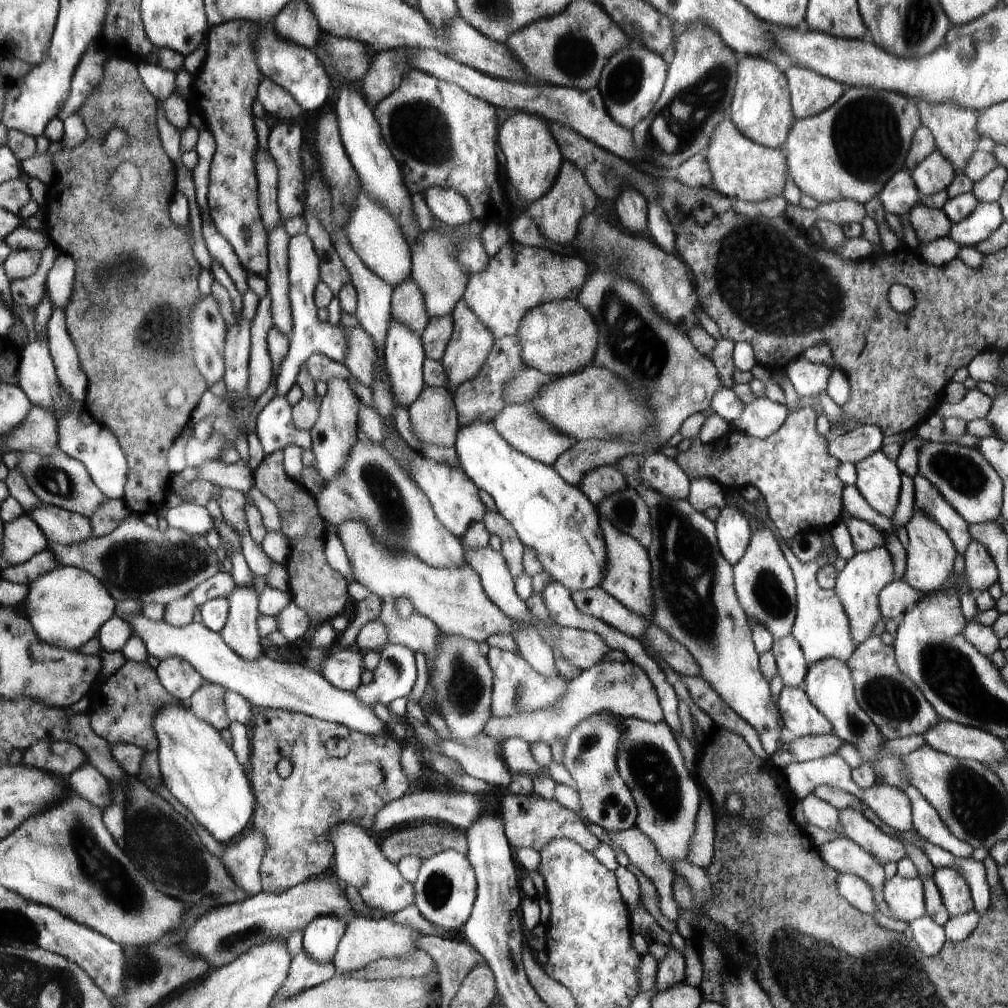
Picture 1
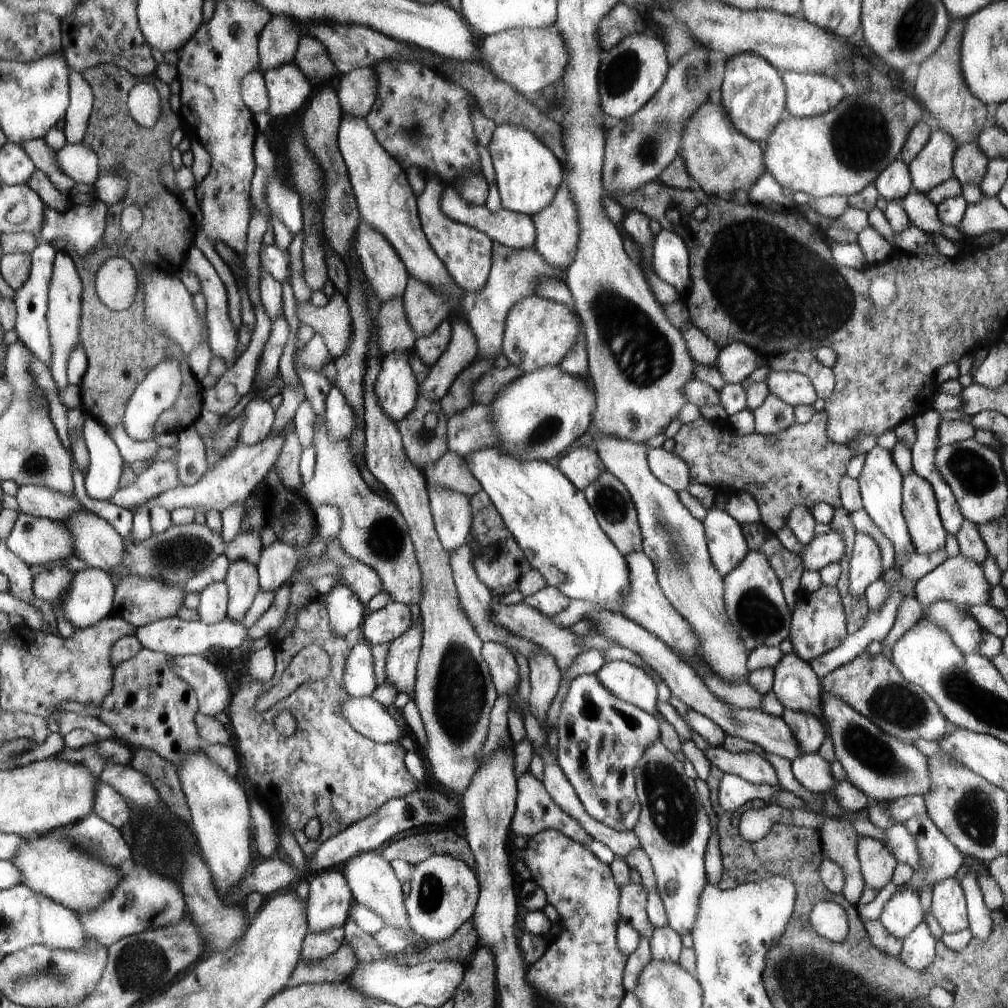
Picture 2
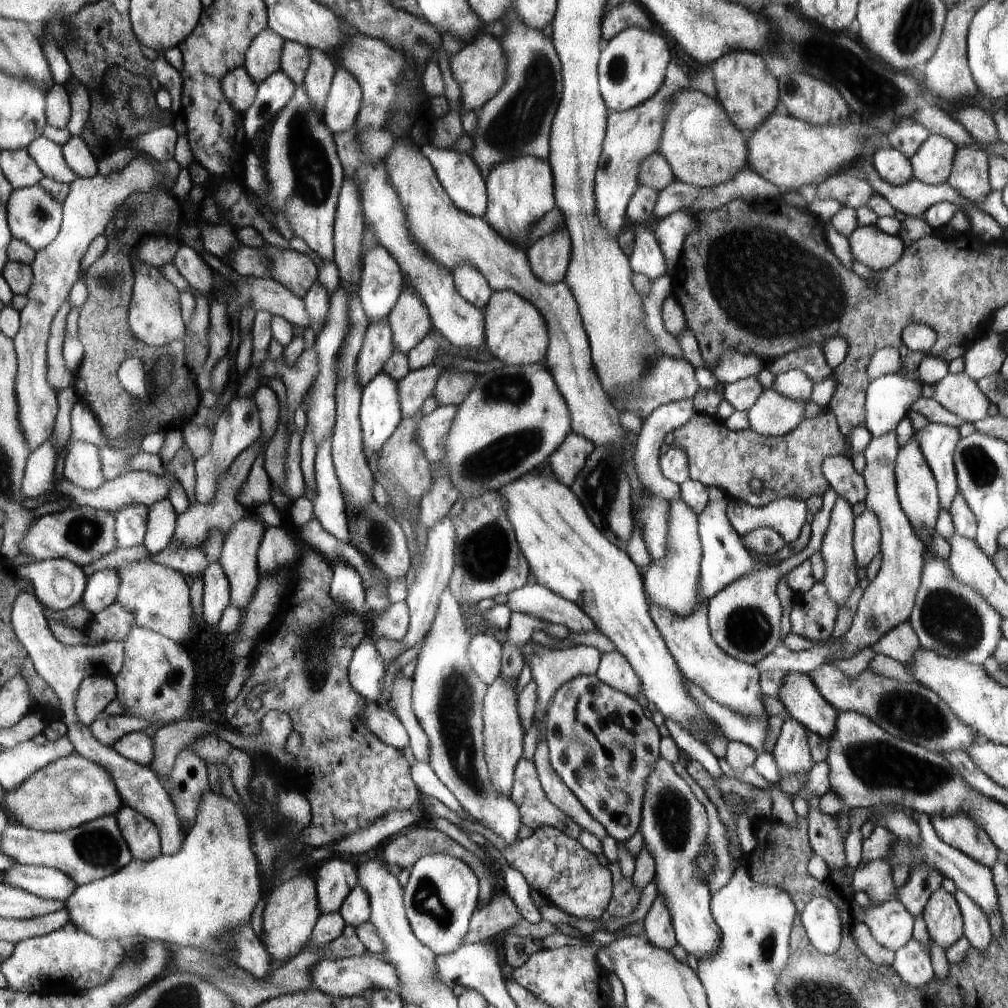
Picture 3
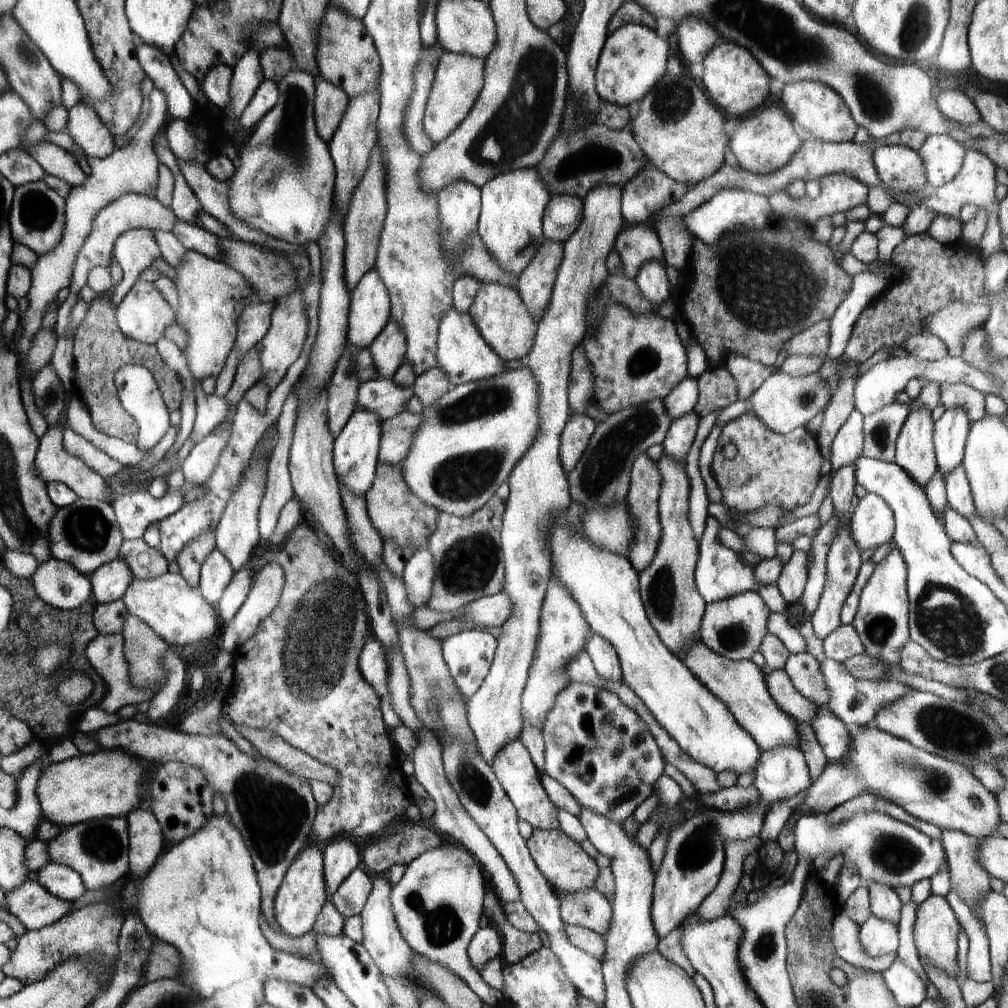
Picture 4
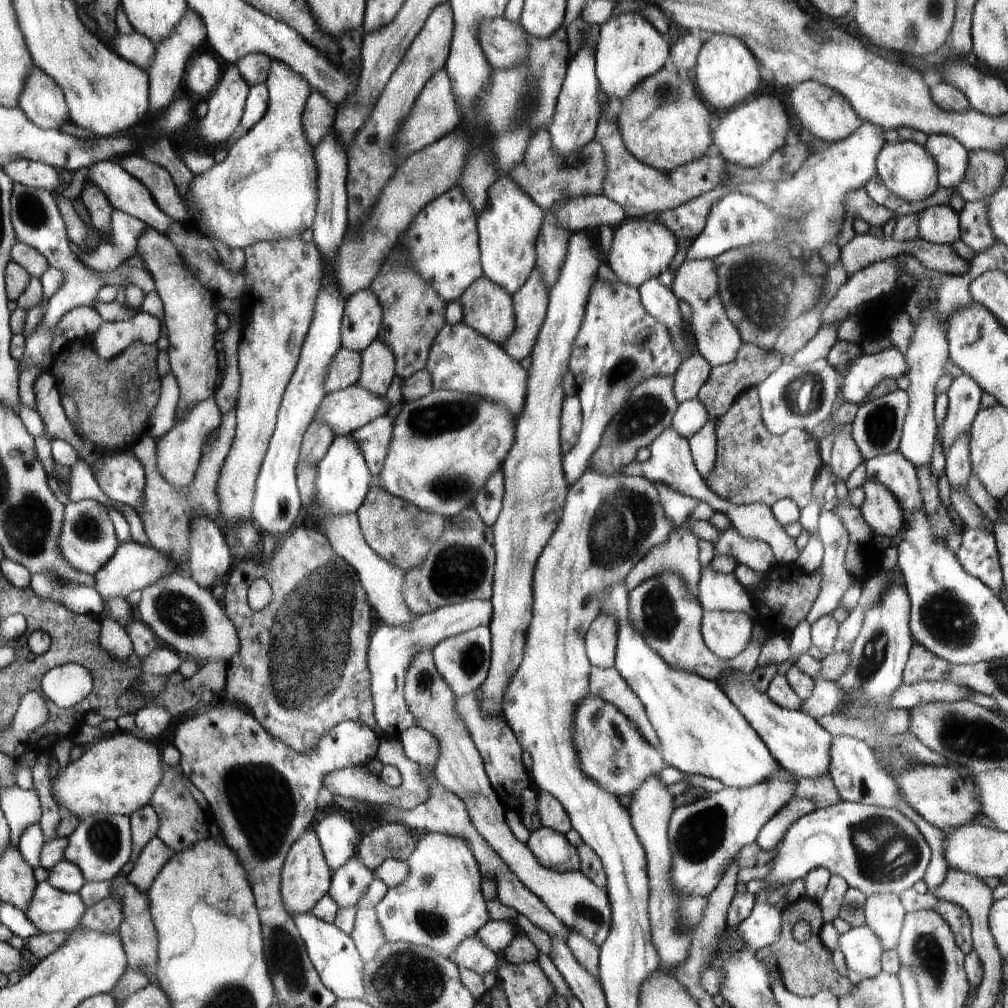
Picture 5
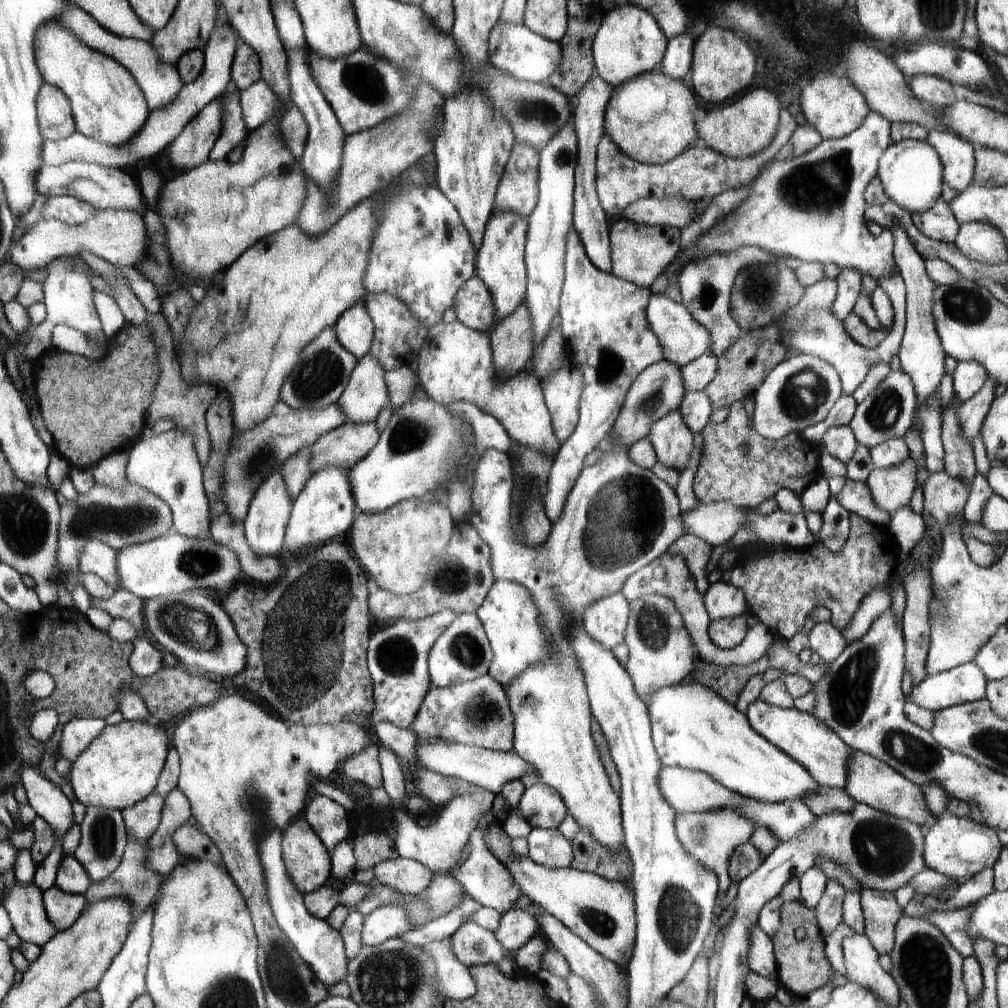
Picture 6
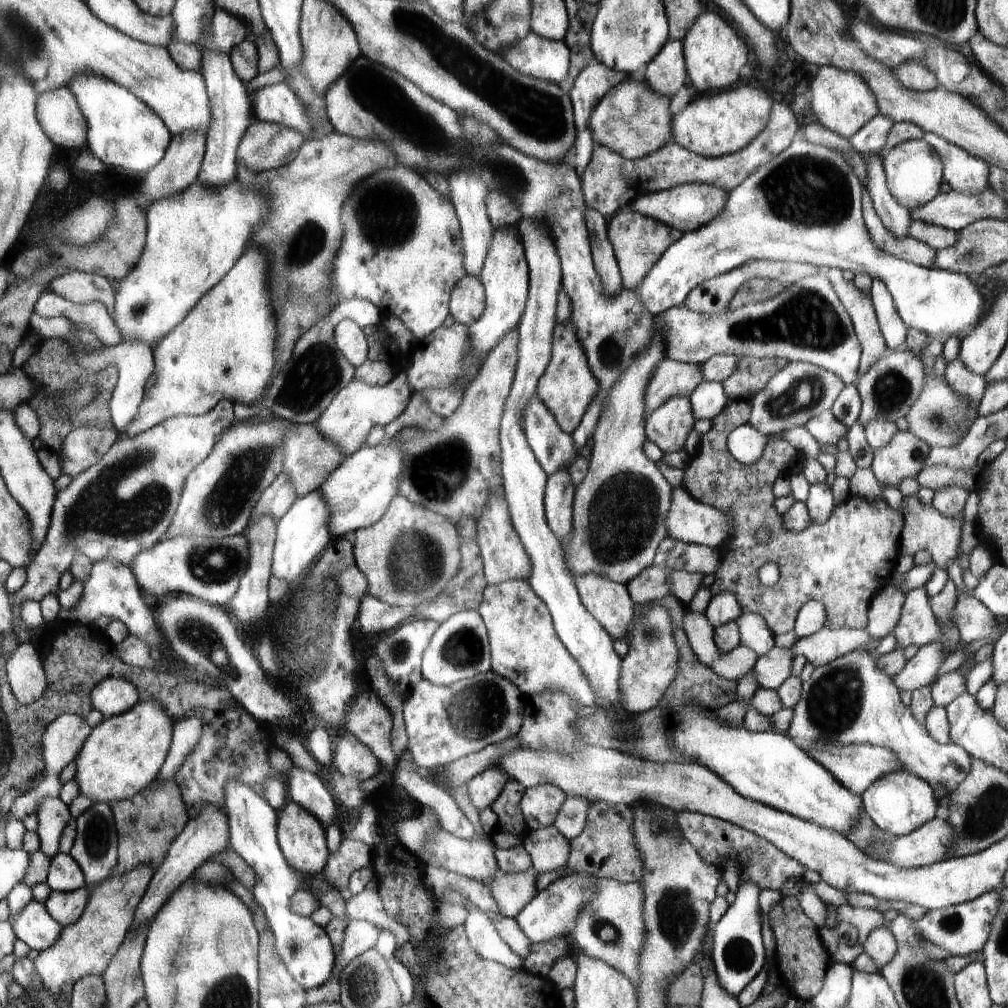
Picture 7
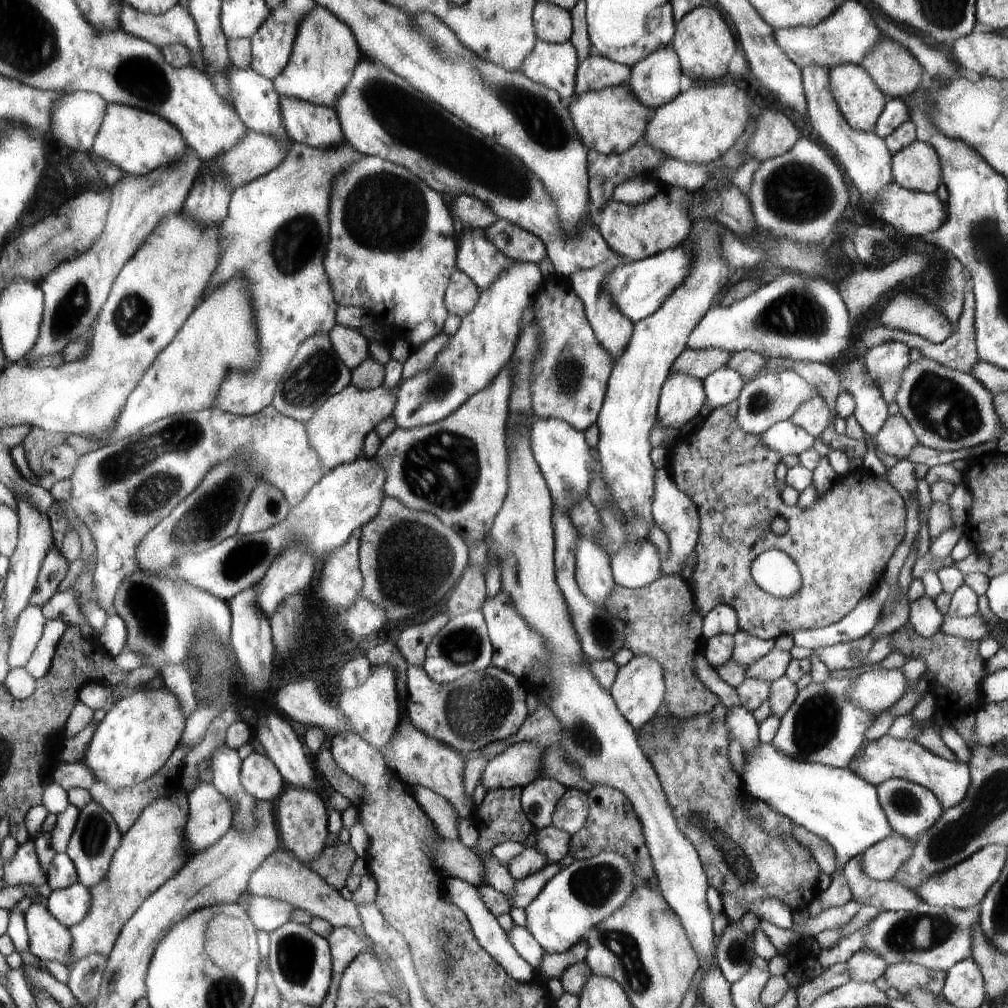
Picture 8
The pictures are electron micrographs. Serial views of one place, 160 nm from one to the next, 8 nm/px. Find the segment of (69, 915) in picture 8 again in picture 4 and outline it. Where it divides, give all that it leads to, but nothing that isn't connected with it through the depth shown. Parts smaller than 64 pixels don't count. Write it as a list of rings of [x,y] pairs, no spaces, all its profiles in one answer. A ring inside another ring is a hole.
[[[26,881],[20,888],[5,892],[7,910],[29,929],[44,929],[59,923],[76,904],[62,900],[40,881]]]

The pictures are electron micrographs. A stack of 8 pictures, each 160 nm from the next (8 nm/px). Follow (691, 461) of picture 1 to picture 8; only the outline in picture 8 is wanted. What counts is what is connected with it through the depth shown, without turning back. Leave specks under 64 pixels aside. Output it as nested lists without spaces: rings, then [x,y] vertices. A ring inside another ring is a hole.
[[[734,400],[712,409],[702,420],[700,428],[686,434],[678,433],[666,446],[668,472],[676,486],[692,499],[699,514],[700,537],[694,550],[697,563],[690,580],[696,584],[696,587],[692,586],[696,612],[704,618],[716,605],[730,605],[737,612],[740,629],[756,638],[773,641],[796,629],[817,630],[837,623],[882,580],[884,566],[900,546],[906,532],[903,498],[888,481],[880,480],[871,470],[860,466],[849,471],[845,478],[839,477],[812,508],[788,505],[783,501],[775,479],[775,470],[782,455],[765,447],[762,437],[742,429],[737,422],[738,408],[739,403]],[[774,518],[784,518],[788,523],[784,536],[770,529]],[[768,549],[785,552],[799,570],[800,588],[787,603],[758,588],[752,578],[750,568],[753,560]]]

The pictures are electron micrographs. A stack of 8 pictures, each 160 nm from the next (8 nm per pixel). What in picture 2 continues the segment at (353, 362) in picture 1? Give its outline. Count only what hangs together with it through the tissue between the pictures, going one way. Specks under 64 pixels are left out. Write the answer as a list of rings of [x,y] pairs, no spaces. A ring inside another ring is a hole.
[[[335,291],[323,308],[316,308],[311,302],[296,308],[300,324],[314,328],[322,336],[332,360],[344,357],[351,346],[354,324],[347,300]]]

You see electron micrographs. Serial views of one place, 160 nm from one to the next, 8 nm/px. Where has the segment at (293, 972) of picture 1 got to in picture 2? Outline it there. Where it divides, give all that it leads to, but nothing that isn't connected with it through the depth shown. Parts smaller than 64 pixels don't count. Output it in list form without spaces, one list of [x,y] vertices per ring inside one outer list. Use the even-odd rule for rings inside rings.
[[[334,928],[332,932],[308,932],[303,944],[302,961],[321,962],[336,953],[345,942],[345,928]]]

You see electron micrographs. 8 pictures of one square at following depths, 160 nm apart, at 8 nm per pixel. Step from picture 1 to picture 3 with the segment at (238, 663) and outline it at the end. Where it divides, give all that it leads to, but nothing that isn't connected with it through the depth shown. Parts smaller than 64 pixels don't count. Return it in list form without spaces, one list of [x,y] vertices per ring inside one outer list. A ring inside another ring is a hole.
[[[371,704],[371,708],[367,710],[367,723],[371,726],[371,730],[389,746],[404,750],[409,745],[406,728],[390,708],[380,708]]]

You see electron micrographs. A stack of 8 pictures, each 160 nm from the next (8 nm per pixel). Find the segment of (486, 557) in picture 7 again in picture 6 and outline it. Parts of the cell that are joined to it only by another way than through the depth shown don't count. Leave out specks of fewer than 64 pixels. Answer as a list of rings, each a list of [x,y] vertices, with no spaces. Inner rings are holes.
[[[607,442],[603,446],[603,449],[603,455],[596,464],[589,467],[583,467],[578,480],[575,482],[574,488],[571,490],[571,494],[567,498],[562,516],[560,516],[558,521],[552,523],[551,534],[548,536],[547,540],[543,542],[543,545],[528,547],[515,541],[515,536],[511,530],[510,522],[512,495],[513,489],[515,488],[513,466],[511,465],[511,458],[509,455],[494,450],[493,448],[487,448],[484,451],[478,462],[478,466],[476,466],[473,489],[471,490],[471,510],[470,514],[468,514],[468,520],[476,527],[476,530],[479,531],[480,538],[483,538],[483,541],[491,548],[491,569],[494,571],[495,580],[510,581],[521,584],[522,586],[525,586],[527,592],[531,594],[533,603],[535,604],[537,610],[538,622],[542,634],[544,635],[544,639],[547,642],[547,653],[539,661],[536,661],[534,664],[526,667],[526,670],[517,677],[514,677],[514,680],[511,680],[507,686],[504,686],[508,694],[512,714],[515,718],[513,751],[535,767],[535,770],[543,783],[554,787],[560,793],[568,812],[577,820],[581,828],[588,830],[591,837],[595,839],[597,843],[608,847],[609,851],[613,855],[617,855],[618,853],[624,853],[626,850],[623,833],[622,799],[614,790],[612,790],[610,780],[606,782],[606,772],[604,772],[604,768],[602,768],[602,762],[600,762],[600,756],[598,756],[598,750],[596,750],[594,738],[592,738],[590,724],[592,724],[593,712],[590,712],[591,704],[588,704],[589,696],[586,696],[587,681],[584,678],[583,668],[580,666],[579,656],[575,653],[575,647],[573,647],[571,643],[572,630],[575,627],[580,626],[583,618],[586,617],[588,606],[598,599],[607,597],[609,594],[620,592],[624,584],[626,584],[628,577],[634,575],[638,569],[642,569],[644,565],[648,564],[648,562],[654,561],[655,558],[658,558],[668,552],[669,546],[686,533],[686,528],[682,513],[680,513],[679,498],[672,487],[656,477],[653,471],[644,470],[643,468],[636,466],[633,462],[630,462],[630,460],[626,458],[625,448],[616,447],[615,445],[611,445]]]

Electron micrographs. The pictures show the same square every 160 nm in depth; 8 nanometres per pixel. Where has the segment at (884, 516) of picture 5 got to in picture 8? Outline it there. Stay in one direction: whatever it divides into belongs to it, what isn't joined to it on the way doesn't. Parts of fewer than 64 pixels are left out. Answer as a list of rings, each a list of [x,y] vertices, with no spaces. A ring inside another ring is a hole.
[[[902,414],[888,417],[874,441],[880,452],[894,456],[898,460],[907,459],[912,448],[919,444],[915,431]]]

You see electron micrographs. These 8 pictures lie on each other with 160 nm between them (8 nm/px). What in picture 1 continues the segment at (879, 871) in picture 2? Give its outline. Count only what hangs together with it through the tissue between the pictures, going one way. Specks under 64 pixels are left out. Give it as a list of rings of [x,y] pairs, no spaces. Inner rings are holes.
[[[852,808],[839,811],[840,824],[844,826],[843,836],[852,840],[860,848],[870,852],[870,856],[878,858],[883,867],[888,862],[898,863],[902,858],[908,858],[906,846],[897,838],[883,834],[870,820],[865,818],[863,812],[856,812]]]

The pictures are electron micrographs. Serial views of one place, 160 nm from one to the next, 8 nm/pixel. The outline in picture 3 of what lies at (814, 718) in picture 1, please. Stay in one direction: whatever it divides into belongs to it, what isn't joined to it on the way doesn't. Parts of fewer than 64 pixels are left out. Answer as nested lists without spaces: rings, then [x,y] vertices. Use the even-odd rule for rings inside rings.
[[[791,717],[785,718],[782,732],[771,753],[782,778],[788,774],[805,774],[812,769],[814,760],[807,739],[807,728],[802,723]]]

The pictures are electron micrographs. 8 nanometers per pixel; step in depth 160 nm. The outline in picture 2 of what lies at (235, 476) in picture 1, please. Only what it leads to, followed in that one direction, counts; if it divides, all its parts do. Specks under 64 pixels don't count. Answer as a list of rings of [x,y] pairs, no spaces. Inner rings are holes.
[[[188,426],[188,430],[182,430],[179,437],[176,463],[178,478],[183,486],[193,486],[206,472],[207,448],[194,426]]]

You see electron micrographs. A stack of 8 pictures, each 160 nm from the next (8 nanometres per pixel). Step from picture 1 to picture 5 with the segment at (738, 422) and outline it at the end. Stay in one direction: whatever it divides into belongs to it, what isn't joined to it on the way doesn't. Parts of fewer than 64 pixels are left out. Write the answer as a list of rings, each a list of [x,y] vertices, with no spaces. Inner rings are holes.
[[[826,359],[817,360],[806,367],[796,366],[788,360],[782,362],[756,386],[764,426],[776,436],[782,436],[793,428],[812,433],[812,429],[831,411],[839,389],[837,378],[838,373]],[[708,419],[696,434],[689,438],[689,447],[696,467],[704,482],[707,484],[707,477],[714,470],[715,460],[717,457],[717,420]],[[732,523],[721,532],[715,544],[715,552],[716,555],[736,556],[740,563],[762,574],[768,574],[777,564],[769,544],[757,538],[742,536]]]

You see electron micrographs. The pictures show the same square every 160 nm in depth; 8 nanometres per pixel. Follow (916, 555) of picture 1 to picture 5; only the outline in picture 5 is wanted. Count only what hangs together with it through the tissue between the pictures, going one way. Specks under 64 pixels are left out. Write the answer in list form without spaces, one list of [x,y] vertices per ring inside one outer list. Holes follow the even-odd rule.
[[[933,305],[921,306],[919,320],[914,323],[915,331],[909,347],[903,355],[907,362],[907,377],[910,385],[907,393],[910,395],[910,408],[907,410],[906,424],[903,425],[902,440],[899,450],[915,467],[928,465],[933,455],[933,446],[937,441],[939,428],[935,419],[936,383],[943,375],[943,364],[949,359],[947,338],[941,331],[938,319],[935,317]]]

